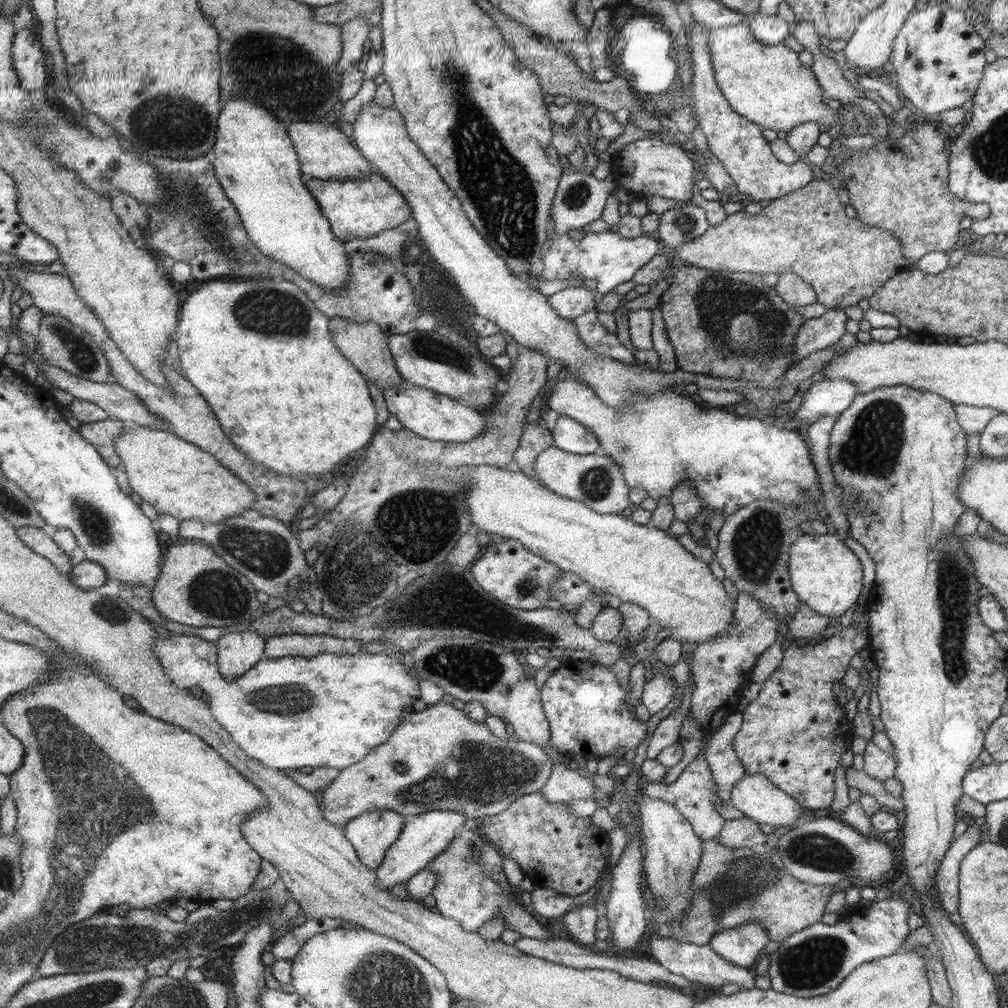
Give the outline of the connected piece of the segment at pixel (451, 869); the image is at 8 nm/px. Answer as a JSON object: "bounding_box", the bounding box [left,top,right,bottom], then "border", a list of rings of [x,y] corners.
{"bounding_box":[425,828,549,940],"border":[[[462,828],[425,866],[436,878],[431,894],[435,899],[433,909],[445,918],[452,918],[465,931],[476,932],[485,922],[500,916],[504,928],[517,932],[519,936],[546,940],[549,932],[537,920],[533,920],[533,916],[511,896],[510,882],[502,865],[503,856],[497,852],[497,848],[483,836],[477,835],[475,830]]]}

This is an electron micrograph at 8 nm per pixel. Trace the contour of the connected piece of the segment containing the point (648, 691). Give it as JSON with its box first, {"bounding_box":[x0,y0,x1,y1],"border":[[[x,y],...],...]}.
{"bounding_box":[640,661,673,715],"border":[[[649,661],[646,664],[647,668],[651,670],[651,680],[645,682],[640,701],[652,715],[659,712],[667,702],[672,700],[673,688],[671,688],[669,678],[665,678],[664,674],[655,669]]]}

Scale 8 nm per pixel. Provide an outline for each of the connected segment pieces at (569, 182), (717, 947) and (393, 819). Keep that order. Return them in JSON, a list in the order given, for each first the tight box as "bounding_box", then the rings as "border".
[{"bounding_box":[553,172,615,234],"border":[[[577,172],[561,174],[560,185],[553,196],[553,228],[555,234],[566,234],[569,230],[579,230],[589,222],[599,219],[605,202],[609,198],[611,188],[615,187],[612,173],[604,180],[595,180],[592,175],[583,175]]]},{"bounding_box":[708,921,767,967],"border":[[[751,921],[715,932],[708,945],[733,966],[747,967],[761,956],[767,942],[766,928],[757,921]]]},{"bounding_box":[342,810,403,870],"border":[[[392,810],[363,812],[361,816],[347,821],[342,830],[344,837],[355,848],[357,858],[375,870],[387,850],[400,836],[403,814]]]}]

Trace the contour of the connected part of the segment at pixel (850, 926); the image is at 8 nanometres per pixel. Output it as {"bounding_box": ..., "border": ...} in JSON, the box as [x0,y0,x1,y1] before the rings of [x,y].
{"bounding_box":[766,898,916,998],"border":[[[916,898],[908,902],[904,899],[874,900],[865,914],[845,912],[833,925],[816,922],[791,934],[770,954],[766,970],[770,989],[801,998],[824,995],[835,990],[856,966],[898,953],[911,934],[907,914],[910,907],[915,908]]]}

